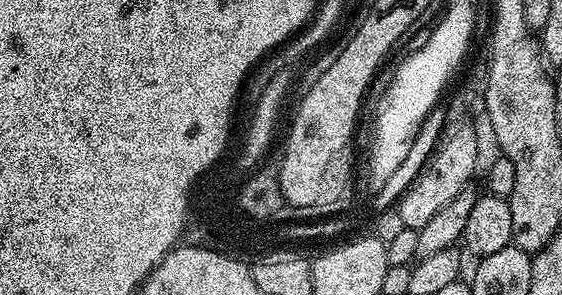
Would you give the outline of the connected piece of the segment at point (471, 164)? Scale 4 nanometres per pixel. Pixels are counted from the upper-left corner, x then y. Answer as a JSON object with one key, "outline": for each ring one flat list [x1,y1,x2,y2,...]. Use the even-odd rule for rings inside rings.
{"outline":[[476,126,471,131,457,131,457,135,453,135,453,139,445,143,445,147,441,146,441,155,437,154,437,159,428,159,413,183,406,186,396,200,395,209,399,217,403,217,405,227,416,232,423,229,423,225,427,225,427,221,431,221,431,217,435,217,439,209,451,205,451,201,455,201,455,197,459,197,459,193,474,182,472,179,477,171,478,139,479,131]]}

